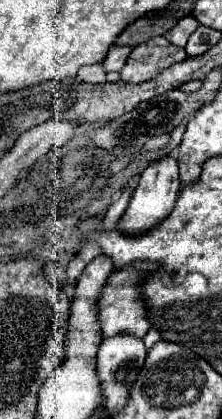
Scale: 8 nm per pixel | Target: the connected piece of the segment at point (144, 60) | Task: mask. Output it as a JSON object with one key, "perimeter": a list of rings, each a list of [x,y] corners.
{"perimeter":[[[155,36],[133,48],[125,66],[119,70],[119,76],[123,82],[139,84],[139,80],[149,80],[157,76],[161,70],[185,58],[187,58],[185,48],[173,46],[163,36]]]}

